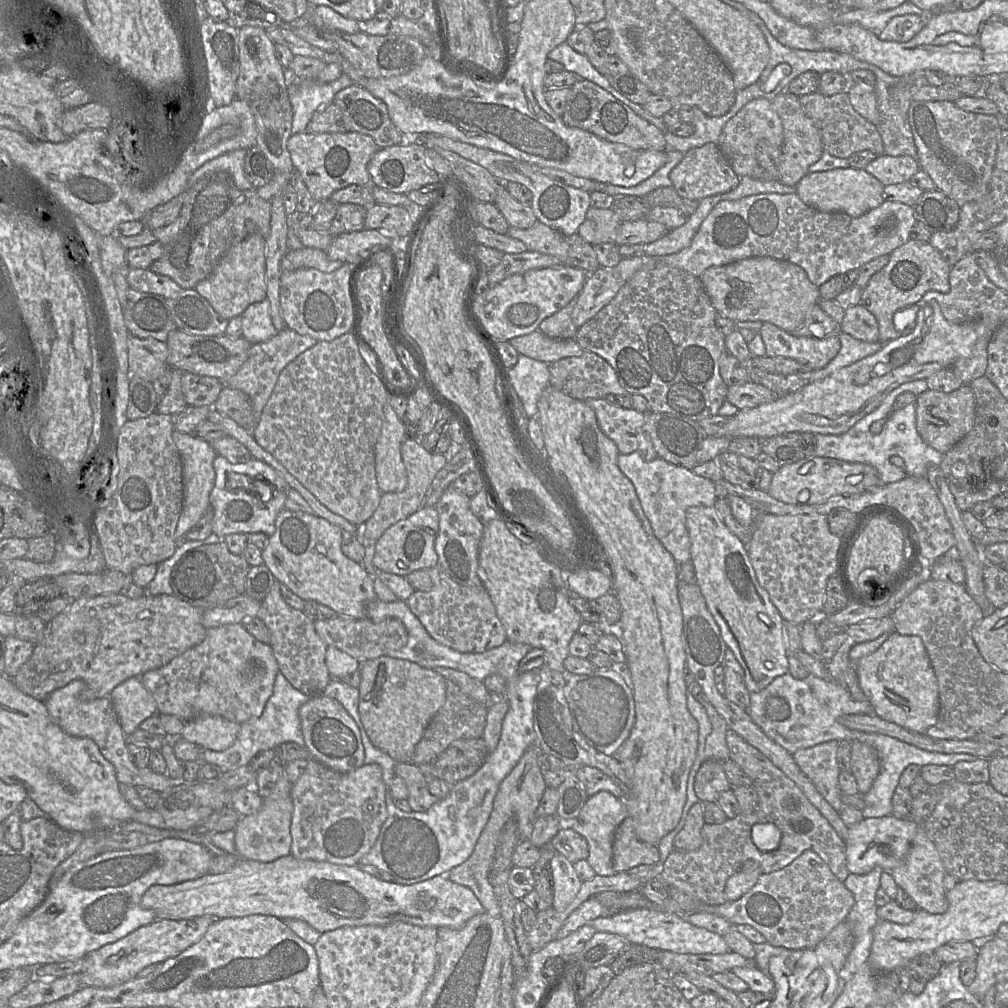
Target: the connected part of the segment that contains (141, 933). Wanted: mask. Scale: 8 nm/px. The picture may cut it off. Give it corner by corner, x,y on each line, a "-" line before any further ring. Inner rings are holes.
200,916
189,920
156,919
122,939
88,953
85,956
84,970
80,974
82,985
109,988
137,977
143,968
151,964
161,964
197,943
217,920
220,919
213,916

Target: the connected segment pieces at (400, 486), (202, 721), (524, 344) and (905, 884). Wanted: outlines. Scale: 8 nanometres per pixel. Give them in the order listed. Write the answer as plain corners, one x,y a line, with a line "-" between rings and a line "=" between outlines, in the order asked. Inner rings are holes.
388,401
375,445
376,478
382,493
401,492
407,486
407,472
401,456
401,445
406,438
405,425
=
203,715
184,723
180,738
204,750
224,751
235,742
241,724
220,716
=
539,329
514,337
509,342
519,354
548,364
565,357
581,356
584,353
576,339
551,338
=
920,826
911,843
905,861
900,866
892,869
890,874
896,884
913,898
918,909
925,910
931,914
944,913
948,909
947,890
943,882
946,875
944,865
934,843

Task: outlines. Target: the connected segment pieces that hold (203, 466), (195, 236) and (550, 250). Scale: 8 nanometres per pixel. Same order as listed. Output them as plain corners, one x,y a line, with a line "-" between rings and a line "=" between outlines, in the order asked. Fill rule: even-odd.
175,430
172,438
182,462
183,501
175,531
178,546
179,542
185,540
187,532
199,521
210,505
209,497
216,480
213,461
217,453
209,442
194,434
185,434
=
227,171
206,175
184,191
187,191
187,197
178,217
178,232
167,244
163,244
162,256
148,269
170,277
183,289
190,289
212,273
232,245
253,233
259,233
267,239
271,203
262,199
255,188
239,189
=
539,221
527,229
510,227
507,235
522,241
528,251
553,255
563,260
564,265
596,271
600,265
595,250
578,233
565,235

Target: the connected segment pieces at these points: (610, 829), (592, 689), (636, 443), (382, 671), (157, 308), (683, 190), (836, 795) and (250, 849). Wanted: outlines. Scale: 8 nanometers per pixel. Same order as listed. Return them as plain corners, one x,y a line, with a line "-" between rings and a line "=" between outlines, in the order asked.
600,791
588,797
579,815
569,823
564,823
581,835
588,844
587,862
599,876
612,876
616,872
612,864
612,844
615,831
628,816
623,800
616,798
609,792
=
611,666
597,668
590,674
566,674
564,695
573,731
595,750
607,756
616,756
635,722
633,692
620,671
=
605,398
585,401
595,412
601,431
615,442
622,454
638,452
646,461
658,454
644,431
645,413
615,406
=
381,656
360,664
359,713
375,747
397,763
410,763
423,734
446,701
446,679
409,660
=
131,287
126,296
123,317
130,335
166,342
169,333
177,329
167,307
167,299
=
707,143
686,152
680,163
669,174
672,186
684,200
700,201
703,198
729,192
737,187
740,178
728,159
715,143
=
830,740
793,754
799,768
811,779
826,801
839,813
843,794
839,786
840,768
837,763
839,741
=
291,796
281,798
265,798
259,811
243,816
235,828
235,849
243,859
272,862
291,854
292,837
290,826
293,814

